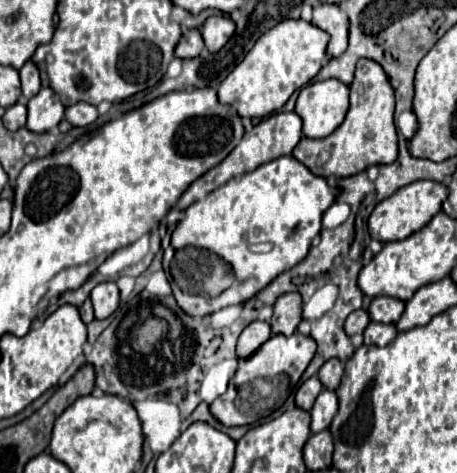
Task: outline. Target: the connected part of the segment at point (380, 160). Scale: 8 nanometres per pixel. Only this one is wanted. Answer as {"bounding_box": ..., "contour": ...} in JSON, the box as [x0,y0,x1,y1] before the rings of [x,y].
{"bounding_box":[292,58,398,178],"contour":[[[360,58],[356,64],[356,78],[350,84],[350,110],[344,118],[344,122],[326,138],[314,140],[314,138],[302,138],[298,142],[298,146],[292,152],[294,158],[298,158],[310,172],[314,172],[316,176],[324,176],[328,178],[330,174],[334,176],[352,176],[356,172],[366,170],[370,164],[390,164],[398,158],[398,134],[396,134],[396,126],[394,126],[394,88],[390,84],[388,74],[384,72],[384,68],[370,60],[370,58]]]}

